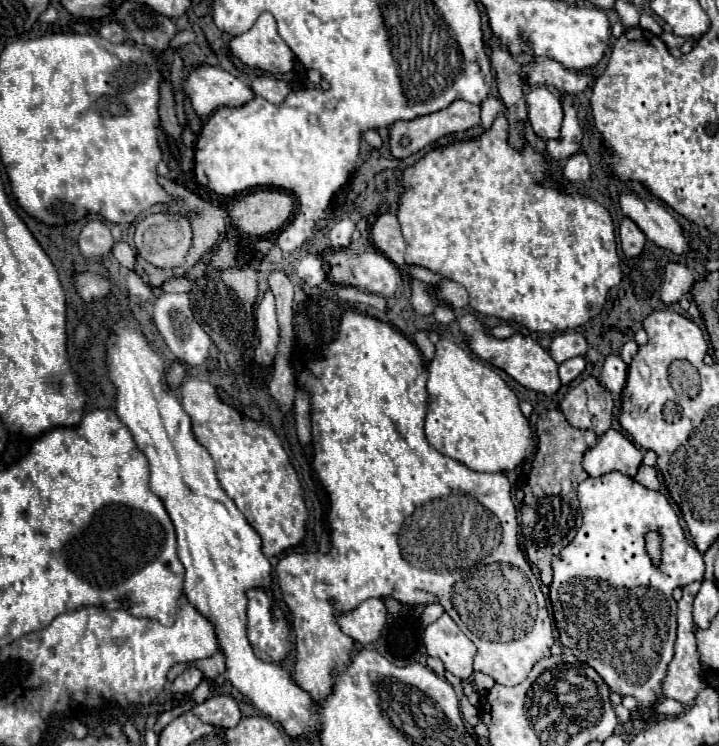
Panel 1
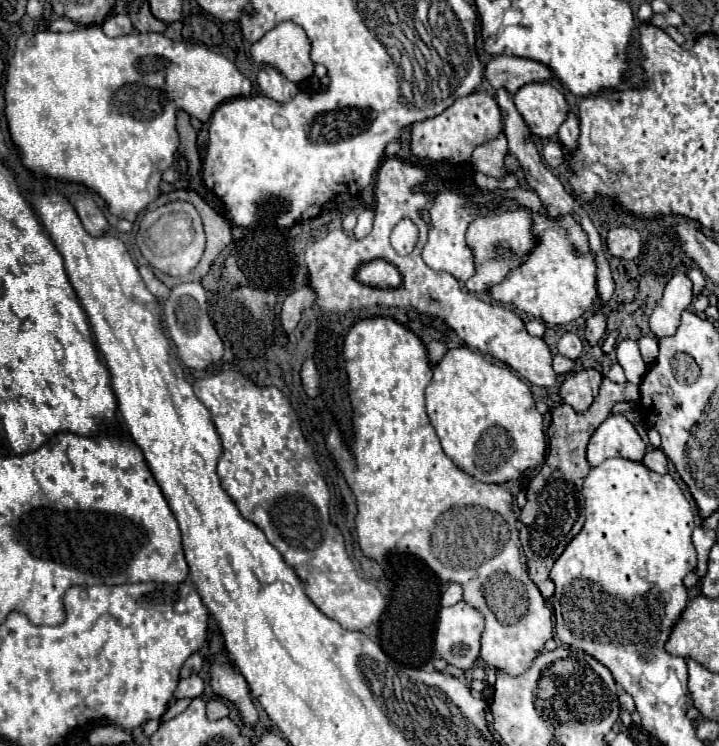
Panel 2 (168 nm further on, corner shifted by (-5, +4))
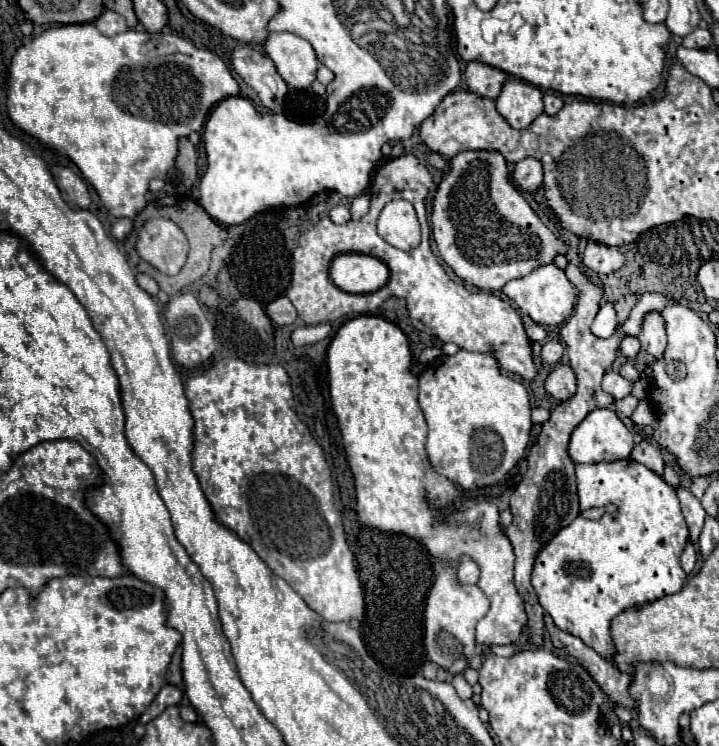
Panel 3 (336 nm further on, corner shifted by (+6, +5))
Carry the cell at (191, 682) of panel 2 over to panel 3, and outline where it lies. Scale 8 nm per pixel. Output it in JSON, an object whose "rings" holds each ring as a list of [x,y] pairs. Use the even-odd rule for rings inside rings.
{"rings":[[[166,684],[158,696],[156,696],[156,704],[160,708],[166,708],[166,706],[172,706],[172,704],[180,704],[182,702],[182,690],[178,686],[172,686],[172,684]]]}

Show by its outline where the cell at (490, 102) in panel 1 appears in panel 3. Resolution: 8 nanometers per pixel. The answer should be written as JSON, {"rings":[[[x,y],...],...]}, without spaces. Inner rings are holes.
{"rings":[[[466,150],[450,160],[452,170],[444,174],[432,210],[432,232],[442,260],[454,270],[458,278],[480,290],[496,292],[508,280],[530,274],[542,264],[552,262],[556,254],[566,254],[568,248],[550,232],[550,228],[536,216],[528,200],[510,184],[510,170],[500,152],[494,150]]]}

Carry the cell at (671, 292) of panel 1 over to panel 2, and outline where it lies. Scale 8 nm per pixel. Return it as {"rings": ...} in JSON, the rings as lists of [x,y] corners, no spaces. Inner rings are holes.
{"rings":[[[683,273],[675,275],[667,283],[663,299],[659,301],[659,305],[653,309],[653,313],[649,317],[651,333],[657,339],[675,335],[675,331],[679,327],[679,317],[691,305],[691,301],[693,301],[693,291],[691,291],[689,277]]]}

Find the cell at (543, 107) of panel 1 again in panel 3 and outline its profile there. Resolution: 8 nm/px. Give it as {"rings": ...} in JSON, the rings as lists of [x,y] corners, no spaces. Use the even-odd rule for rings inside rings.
{"rings":[[[510,78],[496,98],[496,108],[512,128],[528,128],[544,112],[542,90],[530,82]]]}

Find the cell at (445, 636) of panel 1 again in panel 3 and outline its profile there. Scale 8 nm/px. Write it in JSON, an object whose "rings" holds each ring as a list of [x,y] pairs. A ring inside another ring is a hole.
{"rings":[[[442,566],[430,588],[430,594],[426,598],[426,610],[424,610],[424,618],[426,618],[424,644],[426,644],[428,658],[446,670],[452,666],[454,660],[470,658],[476,646],[474,626],[486,612],[488,612],[488,600],[480,592],[480,588],[478,586],[458,586],[454,582],[454,568]]]}

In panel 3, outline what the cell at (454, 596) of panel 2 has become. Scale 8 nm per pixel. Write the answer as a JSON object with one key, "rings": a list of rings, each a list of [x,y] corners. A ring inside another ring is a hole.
{"rings":[[[464,558],[458,566],[456,566],[456,582],[458,584],[476,584],[480,576],[480,570],[476,568],[476,562]]]}

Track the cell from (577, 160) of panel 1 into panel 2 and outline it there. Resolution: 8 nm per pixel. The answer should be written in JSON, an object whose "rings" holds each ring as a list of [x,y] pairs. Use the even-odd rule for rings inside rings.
{"rings":[[[573,111],[567,113],[567,119],[563,121],[563,125],[559,127],[557,131],[557,139],[569,147],[569,149],[575,149],[577,147],[577,139],[579,139],[579,121],[577,121],[577,115]]]}

